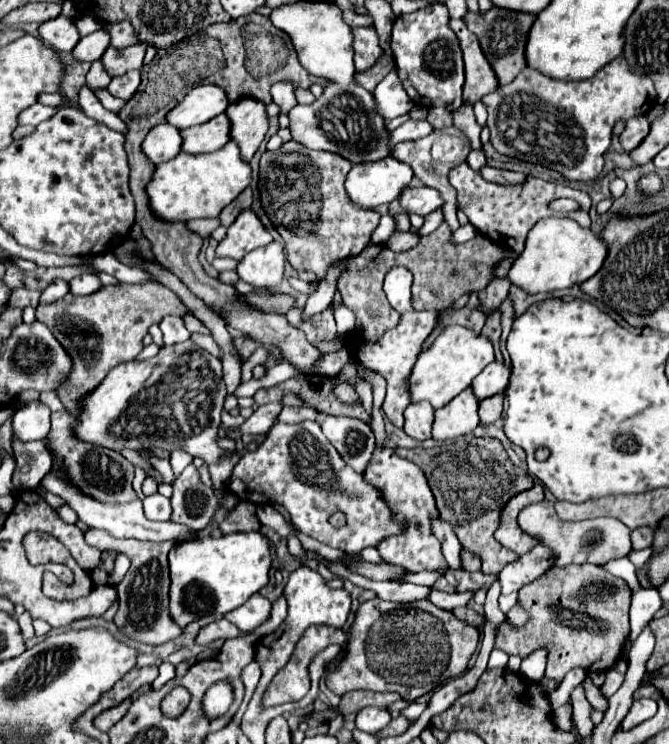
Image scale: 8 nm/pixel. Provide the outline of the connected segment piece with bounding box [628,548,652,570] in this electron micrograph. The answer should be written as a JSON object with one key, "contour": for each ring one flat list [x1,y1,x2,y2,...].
{"contour":[[648,548,648,550,638,550,638,552,630,552,630,554,628,554,630,562,632,562,638,570,644,568,644,564,648,562,650,556,652,556,652,548]]}

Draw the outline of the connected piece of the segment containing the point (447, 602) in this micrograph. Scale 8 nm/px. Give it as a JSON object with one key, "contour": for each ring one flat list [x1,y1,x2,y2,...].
{"contour":[[432,590,430,594,430,602,438,608,444,610,454,610,458,606,466,606,468,600,474,596,474,592,466,592,466,594,448,594,448,592,440,592,440,590]]}

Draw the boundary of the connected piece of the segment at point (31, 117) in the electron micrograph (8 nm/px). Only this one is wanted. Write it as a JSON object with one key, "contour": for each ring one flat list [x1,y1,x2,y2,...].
{"contour":[[32,104,26,110,22,110,18,114,18,124,30,124,30,126,38,126,40,122,44,122,44,118,50,118,56,114,56,108,52,106,42,106,42,104]]}

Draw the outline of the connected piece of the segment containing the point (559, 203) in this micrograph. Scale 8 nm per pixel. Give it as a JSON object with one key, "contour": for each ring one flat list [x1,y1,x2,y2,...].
{"contour":[[558,198,558,200,550,202,550,210,554,210,554,212,576,212,576,210,580,210,580,206,578,206,578,202,574,202,570,198]]}

